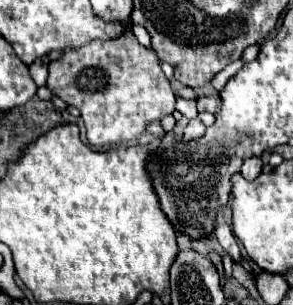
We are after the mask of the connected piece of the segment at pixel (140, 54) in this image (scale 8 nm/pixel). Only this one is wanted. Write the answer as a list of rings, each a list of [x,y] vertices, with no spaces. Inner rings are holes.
[[[124,32],[116,40],[94,40],[76,50],[66,48],[60,60],[48,64],[46,86],[54,96],[80,110],[92,146],[124,144],[138,138],[150,120],[172,114],[176,104],[154,50],[140,46],[132,32]]]

